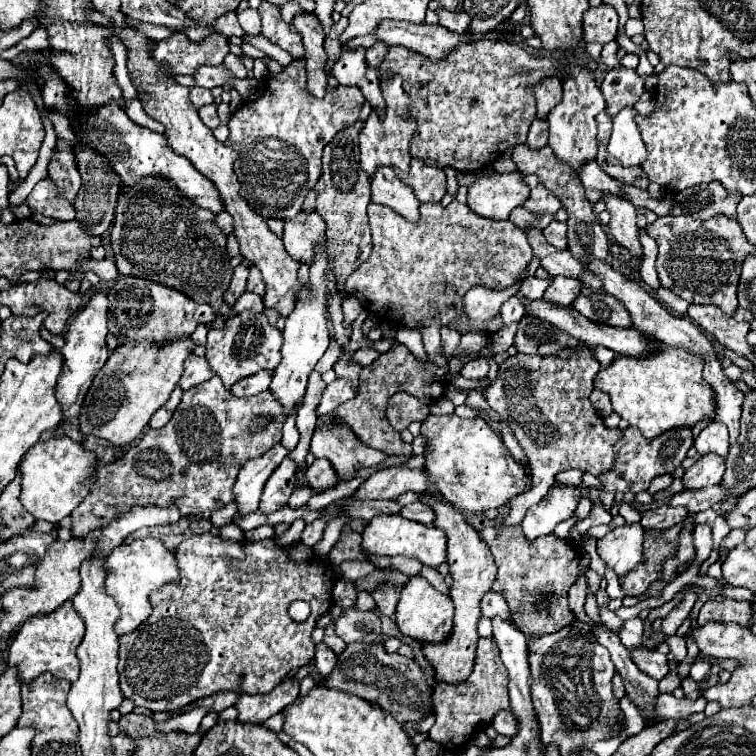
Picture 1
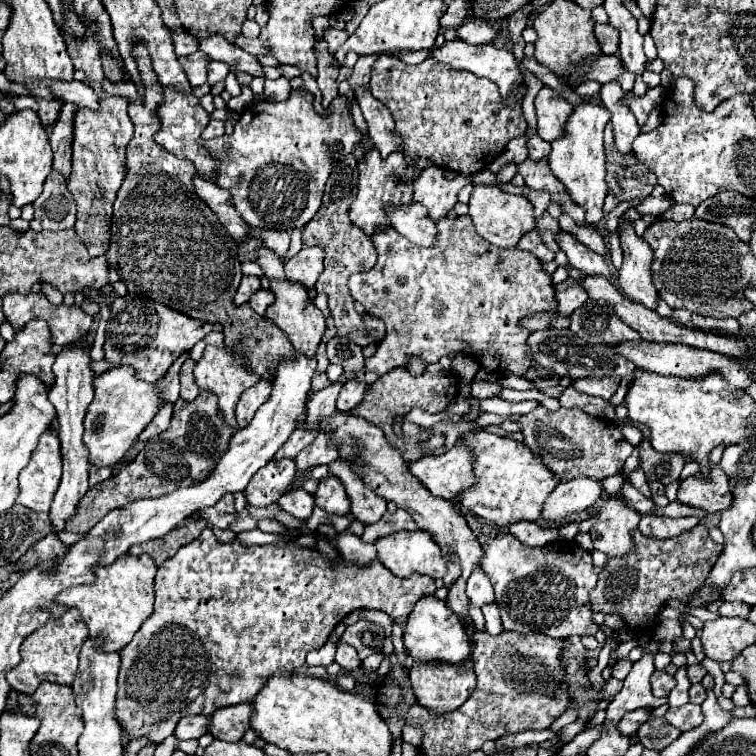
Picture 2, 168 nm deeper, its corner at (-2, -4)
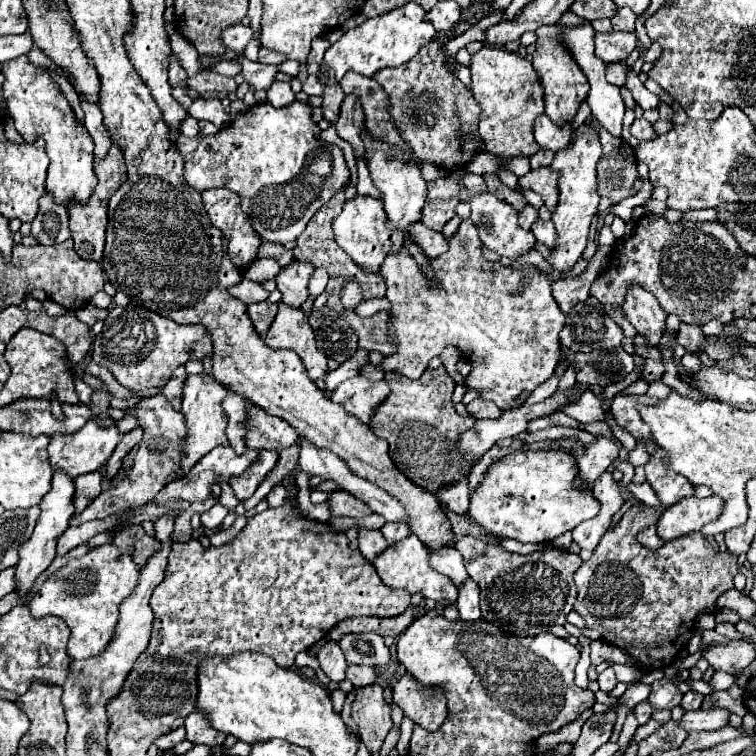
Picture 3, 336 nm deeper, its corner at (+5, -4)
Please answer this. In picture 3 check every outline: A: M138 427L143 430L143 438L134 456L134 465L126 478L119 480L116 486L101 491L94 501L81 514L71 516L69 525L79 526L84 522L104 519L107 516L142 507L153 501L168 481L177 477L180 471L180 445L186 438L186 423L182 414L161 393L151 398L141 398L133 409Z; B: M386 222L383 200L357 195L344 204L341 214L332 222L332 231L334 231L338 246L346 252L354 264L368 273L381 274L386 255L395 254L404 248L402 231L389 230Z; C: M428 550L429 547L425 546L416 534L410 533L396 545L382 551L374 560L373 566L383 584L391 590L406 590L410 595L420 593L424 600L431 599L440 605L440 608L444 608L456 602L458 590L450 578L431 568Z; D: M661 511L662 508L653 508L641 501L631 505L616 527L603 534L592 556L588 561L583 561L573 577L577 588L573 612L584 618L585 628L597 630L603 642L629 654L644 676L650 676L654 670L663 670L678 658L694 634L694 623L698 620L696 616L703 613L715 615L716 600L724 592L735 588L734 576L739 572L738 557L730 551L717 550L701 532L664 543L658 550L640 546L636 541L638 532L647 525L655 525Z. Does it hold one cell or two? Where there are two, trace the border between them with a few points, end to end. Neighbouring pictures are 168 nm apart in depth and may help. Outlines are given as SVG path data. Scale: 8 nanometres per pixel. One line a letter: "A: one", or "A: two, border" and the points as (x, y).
A: one
B: one
C: one
D: one

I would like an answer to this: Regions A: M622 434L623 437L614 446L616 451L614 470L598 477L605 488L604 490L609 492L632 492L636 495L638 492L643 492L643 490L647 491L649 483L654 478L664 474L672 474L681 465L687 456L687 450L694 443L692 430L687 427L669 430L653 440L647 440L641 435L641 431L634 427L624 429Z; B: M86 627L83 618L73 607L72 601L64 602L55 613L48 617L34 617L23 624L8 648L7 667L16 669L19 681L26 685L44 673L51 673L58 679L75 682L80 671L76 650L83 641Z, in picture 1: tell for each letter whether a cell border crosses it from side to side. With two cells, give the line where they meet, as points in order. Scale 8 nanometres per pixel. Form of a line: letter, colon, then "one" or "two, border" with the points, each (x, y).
A: one
B: one

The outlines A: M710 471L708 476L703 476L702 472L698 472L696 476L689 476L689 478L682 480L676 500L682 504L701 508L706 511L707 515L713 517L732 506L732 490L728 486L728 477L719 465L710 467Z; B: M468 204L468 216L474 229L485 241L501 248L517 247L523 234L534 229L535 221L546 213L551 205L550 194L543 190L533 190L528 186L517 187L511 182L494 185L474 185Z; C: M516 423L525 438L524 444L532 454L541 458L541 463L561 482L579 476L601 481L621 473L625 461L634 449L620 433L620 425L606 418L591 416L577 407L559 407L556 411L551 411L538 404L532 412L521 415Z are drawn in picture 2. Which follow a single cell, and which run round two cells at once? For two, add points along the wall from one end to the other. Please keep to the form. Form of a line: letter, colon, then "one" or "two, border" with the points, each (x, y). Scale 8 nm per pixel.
A: one
B: two, border (500, 184), (499, 186), (503, 190), (524, 196), (533, 206), (535, 219)
C: one

